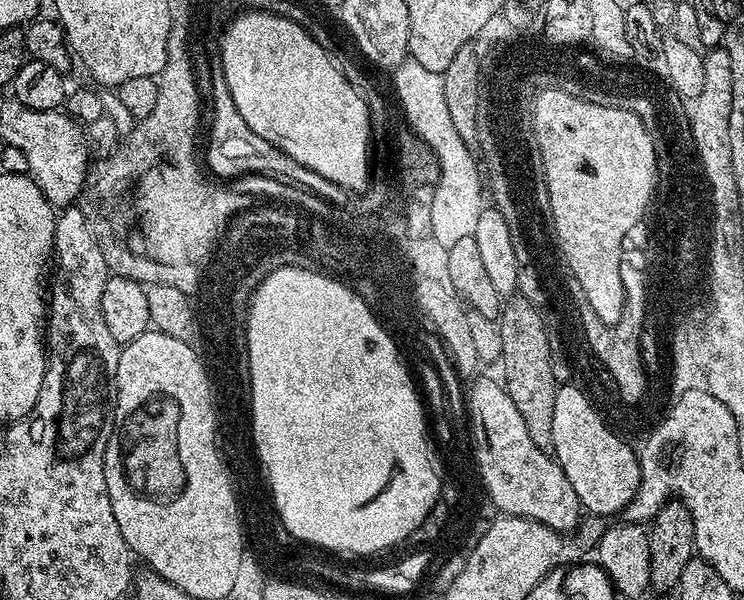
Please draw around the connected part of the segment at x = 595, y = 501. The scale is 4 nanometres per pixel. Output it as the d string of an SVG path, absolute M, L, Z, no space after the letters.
M561 383L554 398L554 459L560 463L574 494L578 494L580 507L585 513L596 518L605 518L623 513L632 501L640 481L640 458L637 449L631 448L623 435L611 427L604 431L592 430L590 418L601 415L593 412L584 402L584 397L576 396L571 383Z

